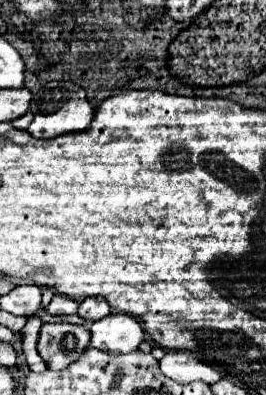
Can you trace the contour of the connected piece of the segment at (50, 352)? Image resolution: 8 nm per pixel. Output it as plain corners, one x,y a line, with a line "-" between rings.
45,323
41,327
37,351
51,371
65,369
83,349
89,347
91,333
85,325

